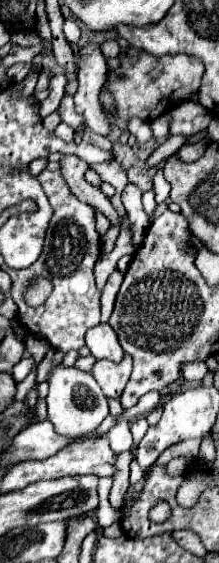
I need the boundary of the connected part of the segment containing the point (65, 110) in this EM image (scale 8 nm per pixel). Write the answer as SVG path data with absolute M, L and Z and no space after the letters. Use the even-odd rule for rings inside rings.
M64 96L64 98L62 98L62 102L60 102L60 106L58 106L58 114L60 114L62 122L66 122L68 126L72 126L72 128L84 128L82 118L80 118L80 116L76 114L76 110L74 110L72 96Z

